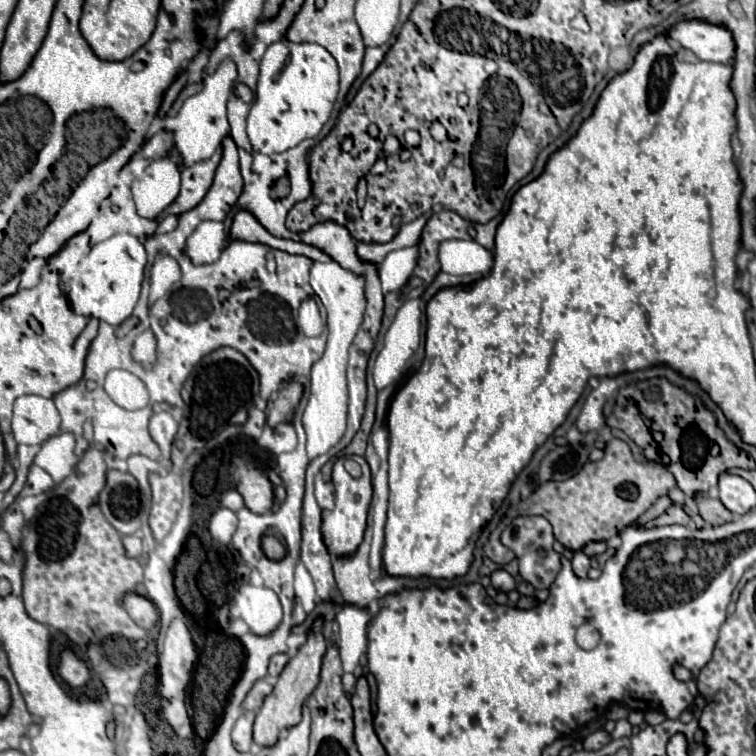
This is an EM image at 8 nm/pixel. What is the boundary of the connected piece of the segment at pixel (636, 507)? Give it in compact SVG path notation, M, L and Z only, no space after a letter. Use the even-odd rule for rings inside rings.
M612 438L604 446L604 458L598 462L588 462L578 476L564 482L544 482L540 484L528 500L524 500L524 514L544 514L554 528L554 536L566 548L578 552L590 540L608 540L622 532L626 526L636 522L656 498L668 494L676 488L674 476L658 462L638 462L628 444Z

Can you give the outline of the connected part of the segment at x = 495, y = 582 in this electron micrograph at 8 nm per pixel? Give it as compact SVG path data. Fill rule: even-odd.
M496 570L496 572L492 572L492 586L498 590L498 592L510 592L510 590L514 590L514 578L506 572L506 570Z

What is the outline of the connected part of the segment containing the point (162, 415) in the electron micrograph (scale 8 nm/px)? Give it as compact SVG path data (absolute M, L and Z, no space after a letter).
M156 412L150 418L150 436L160 446L162 456L170 458L170 446L176 436L178 422L168 412Z

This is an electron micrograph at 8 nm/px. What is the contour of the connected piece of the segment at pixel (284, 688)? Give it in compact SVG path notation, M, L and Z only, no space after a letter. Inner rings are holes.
M316 620L314 622L314 634L308 636L308 642L298 650L298 654L286 664L286 668L282 670L274 690L270 696L266 696L260 712L256 714L256 722L254 722L254 744L258 746L274 746L280 732L284 728L292 728L300 722L300 710L304 700L312 694L312 690L318 686L320 680L320 664L322 664L322 656L326 652L326 640L320 634L322 622Z

